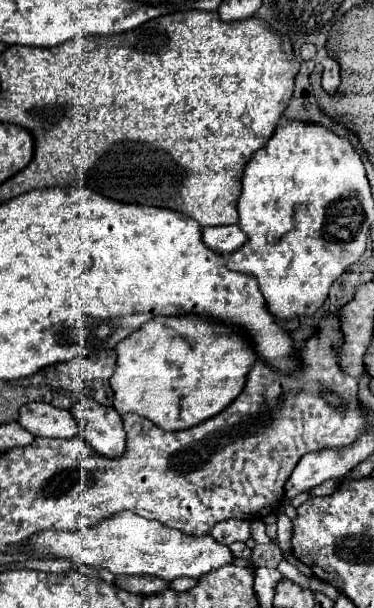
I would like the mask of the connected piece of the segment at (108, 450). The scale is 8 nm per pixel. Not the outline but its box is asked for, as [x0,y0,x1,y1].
[70,398,126,458]

